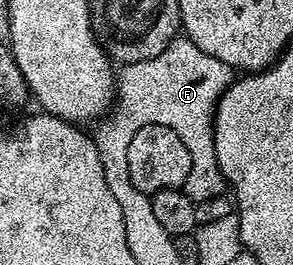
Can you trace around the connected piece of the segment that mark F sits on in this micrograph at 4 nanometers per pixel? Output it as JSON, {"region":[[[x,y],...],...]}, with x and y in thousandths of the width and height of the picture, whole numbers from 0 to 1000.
{"region":[[[604,132],[553,208],[423,245],[413,264],[396,294],[389,392],[365,438],[324,475],[321,498],[328,566],[362,660],[362,706],[382,698],[382,638],[437,638],[430,555],[444,555],[461,498],[488,475],[546,472],[580,479],[648,581],[648,660],[621,702],[631,736],[669,774],[703,751],[761,740],[775,683],[741,623],[727,472],[751,366],[792,325],[799,268],[758,238],[758,223],[703,208],[689,177],[625,132]]]}

